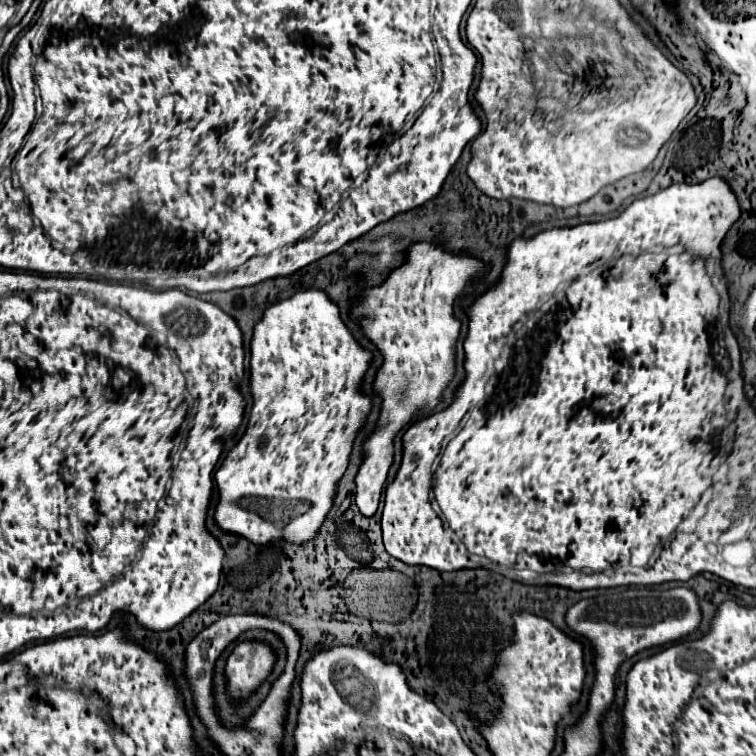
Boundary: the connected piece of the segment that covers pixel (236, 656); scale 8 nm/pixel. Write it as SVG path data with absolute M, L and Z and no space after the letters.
M239 642L227 658L229 694L233 698L249 696L273 670L275 654L267 644Z

